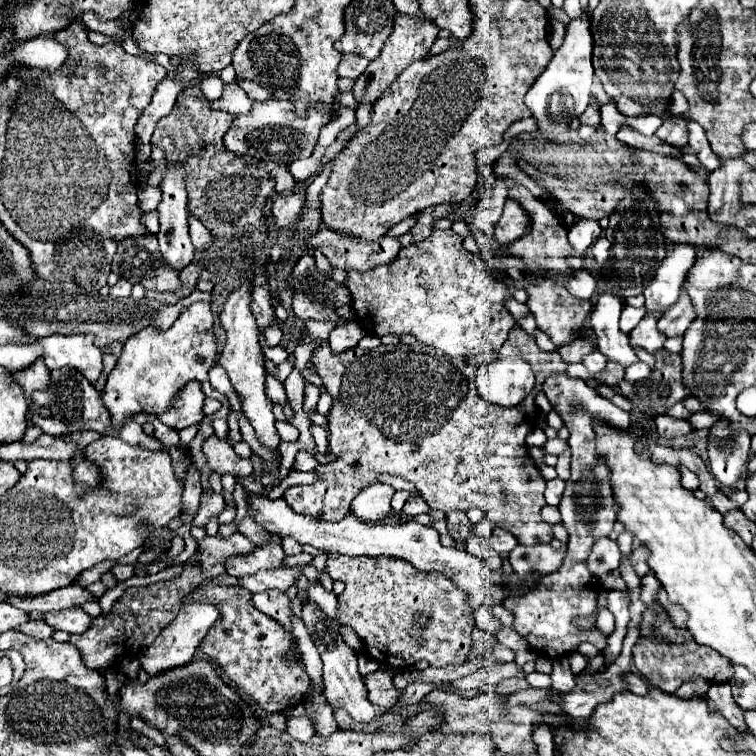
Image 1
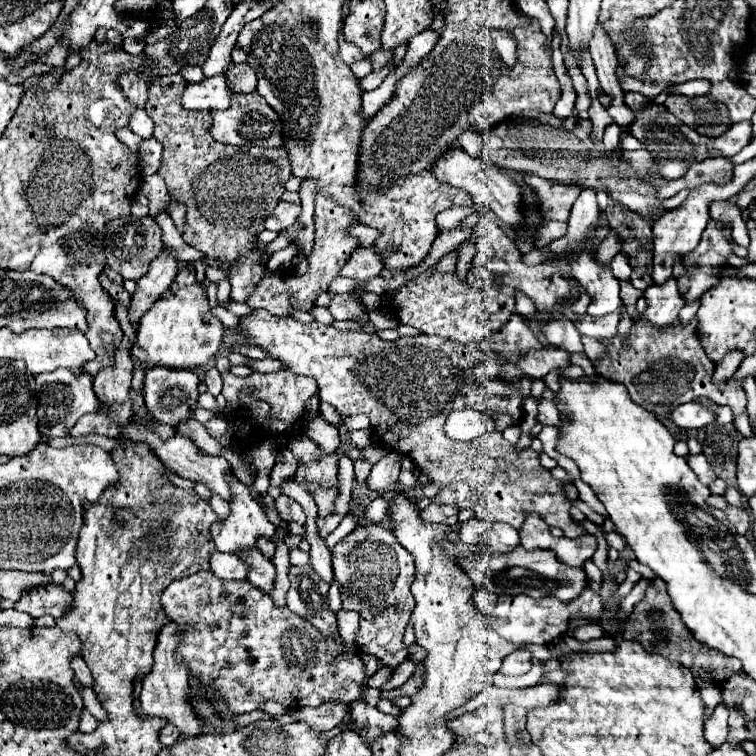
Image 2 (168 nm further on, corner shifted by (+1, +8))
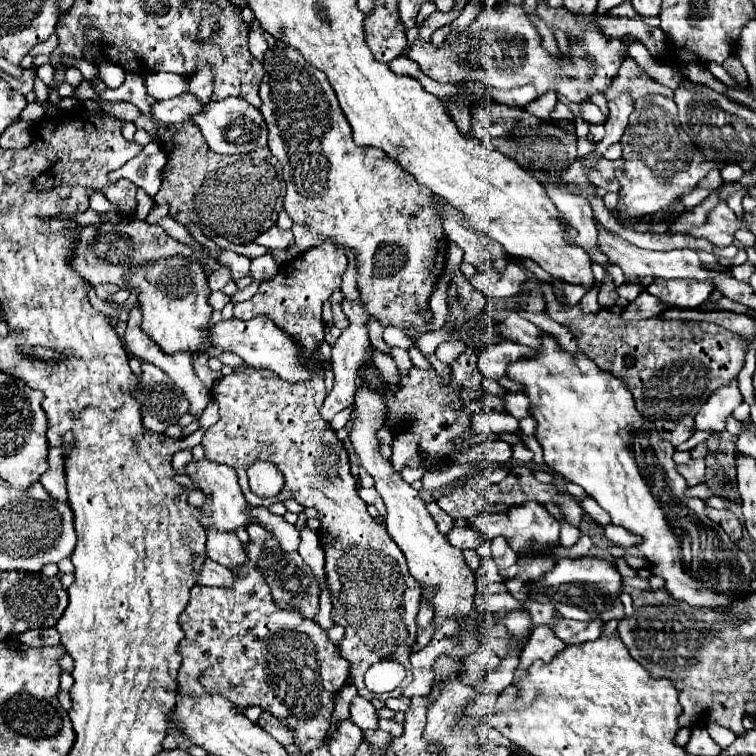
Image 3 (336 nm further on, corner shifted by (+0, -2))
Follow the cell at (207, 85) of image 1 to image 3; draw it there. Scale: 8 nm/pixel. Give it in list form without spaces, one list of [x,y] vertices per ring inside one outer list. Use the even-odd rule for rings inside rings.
[[[157,72],[157,74],[151,74],[145,78],[145,86],[153,98],[167,100],[167,98],[175,98],[175,96],[183,94],[187,90],[187,80],[185,80],[185,76],[179,76],[179,74]]]

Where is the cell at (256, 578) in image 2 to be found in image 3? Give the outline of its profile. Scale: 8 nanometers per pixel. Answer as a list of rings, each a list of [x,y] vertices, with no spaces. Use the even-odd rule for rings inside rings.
[[[207,530],[207,556],[233,572],[239,572],[247,562],[243,542],[235,534],[217,530]]]

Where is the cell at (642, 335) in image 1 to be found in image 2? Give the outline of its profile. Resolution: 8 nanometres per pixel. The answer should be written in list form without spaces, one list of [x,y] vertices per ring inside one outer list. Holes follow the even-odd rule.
[[[670,276],[664,284],[650,284],[644,290],[644,298],[648,300],[648,308],[642,316],[648,316],[648,320],[660,328],[672,324],[686,304],[674,276]]]

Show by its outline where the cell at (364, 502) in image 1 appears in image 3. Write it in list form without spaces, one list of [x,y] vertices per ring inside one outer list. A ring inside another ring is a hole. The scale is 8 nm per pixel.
[[[401,432],[393,442],[393,454],[389,462],[395,472],[401,472],[415,454],[417,454],[417,436],[411,432]]]

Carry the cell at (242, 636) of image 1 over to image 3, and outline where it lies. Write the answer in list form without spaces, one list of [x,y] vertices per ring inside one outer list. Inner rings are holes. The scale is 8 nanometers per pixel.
[[[251,524],[249,536],[251,544],[245,546],[249,562],[235,574],[233,586],[211,588],[195,584],[191,588],[189,604],[179,616],[185,638],[177,646],[177,652],[183,658],[177,674],[177,692],[185,696],[221,694],[233,704],[233,708],[237,708],[237,712],[245,712],[249,706],[261,706],[293,728],[295,744],[303,752],[311,752],[323,744],[329,730],[335,696],[349,678],[349,662],[339,654],[339,648],[327,638],[325,630],[317,622],[303,618],[297,610],[281,610],[273,602],[269,584],[259,570],[259,560],[263,550],[277,550],[279,542],[261,524]]]

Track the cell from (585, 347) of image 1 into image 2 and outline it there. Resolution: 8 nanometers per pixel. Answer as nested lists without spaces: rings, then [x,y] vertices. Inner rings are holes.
[[[618,308],[612,314],[606,314],[602,318],[592,318],[586,314],[586,316],[574,316],[572,320],[584,336],[592,336],[596,340],[608,340],[618,334],[620,316],[622,316],[622,308]]]

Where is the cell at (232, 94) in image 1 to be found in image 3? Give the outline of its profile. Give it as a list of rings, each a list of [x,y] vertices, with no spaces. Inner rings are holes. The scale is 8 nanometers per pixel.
[[[183,92],[175,98],[169,100],[159,100],[153,104],[151,114],[155,120],[165,122],[165,124],[181,124],[187,122],[189,118],[193,118],[193,114],[201,114],[201,110],[205,110],[207,104],[197,102],[197,98],[189,92]]]

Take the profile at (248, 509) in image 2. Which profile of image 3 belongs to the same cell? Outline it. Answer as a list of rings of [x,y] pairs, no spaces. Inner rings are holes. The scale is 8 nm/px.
[[[199,460],[199,462],[189,462],[187,464],[187,474],[193,478],[193,482],[207,494],[203,510],[201,524],[211,530],[221,530],[221,532],[235,532],[237,528],[247,528],[251,524],[251,514],[249,514],[249,504],[245,502],[245,496],[239,488],[237,474],[233,468],[225,464],[217,464],[211,460]]]

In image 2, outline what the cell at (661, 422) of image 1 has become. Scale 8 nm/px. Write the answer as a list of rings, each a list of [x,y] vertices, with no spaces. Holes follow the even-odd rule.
[[[688,402],[688,404],[680,404],[674,408],[672,420],[678,428],[692,430],[692,428],[704,428],[704,426],[714,424],[716,414],[702,402]]]

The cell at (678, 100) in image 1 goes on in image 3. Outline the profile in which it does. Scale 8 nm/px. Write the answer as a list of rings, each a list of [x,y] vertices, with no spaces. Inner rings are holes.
[[[585,102],[583,106],[581,106],[581,114],[583,114],[583,118],[589,122],[589,124],[603,124],[603,112],[593,104],[593,102]]]

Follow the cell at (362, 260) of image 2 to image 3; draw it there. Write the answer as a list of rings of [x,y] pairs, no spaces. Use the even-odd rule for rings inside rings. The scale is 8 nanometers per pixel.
[[[343,298],[341,302],[343,306],[343,312],[345,316],[349,318],[349,326],[343,330],[343,334],[339,336],[339,340],[333,344],[333,352],[331,352],[331,368],[333,368],[333,374],[335,374],[335,384],[333,384],[333,392],[325,398],[323,406],[321,406],[321,418],[325,422],[331,422],[331,418],[341,412],[343,408],[351,406],[353,404],[353,398],[355,398],[355,390],[357,390],[357,368],[363,366],[365,358],[371,356],[371,342],[369,342],[369,320],[371,316],[367,314],[365,310],[365,304],[361,302],[361,298],[355,298],[355,300],[349,300],[349,298]]]

